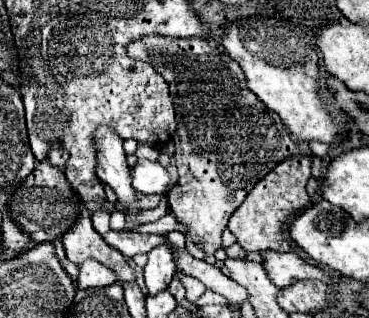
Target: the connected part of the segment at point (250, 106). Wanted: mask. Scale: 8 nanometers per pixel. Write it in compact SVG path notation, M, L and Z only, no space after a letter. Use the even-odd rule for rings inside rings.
M143 37L129 43L127 53L133 59L151 61L165 77L177 113L173 143L179 181L167 197L161 197L159 207L139 211L137 223L157 221L171 209L175 219L187 227L185 237L201 251L215 253L221 247L221 233L231 213L243 203L253 185L279 161L301 151L277 113L265 109L257 95L249 93L241 67L225 53L223 45L207 39Z

